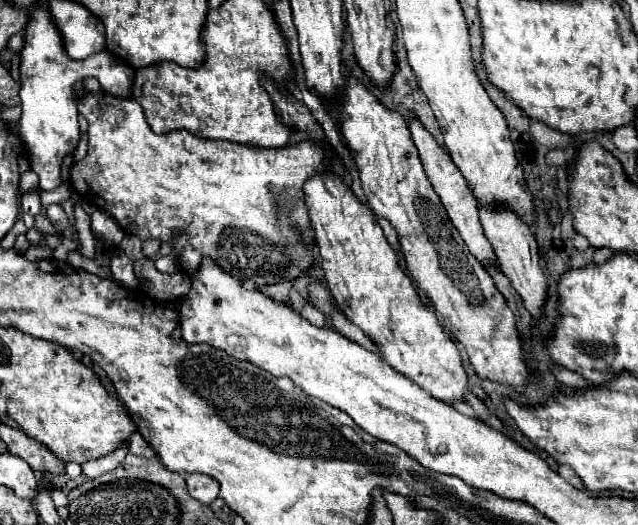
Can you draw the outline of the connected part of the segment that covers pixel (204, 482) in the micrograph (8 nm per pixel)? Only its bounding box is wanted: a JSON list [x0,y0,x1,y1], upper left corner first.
[185,473,219,505]

